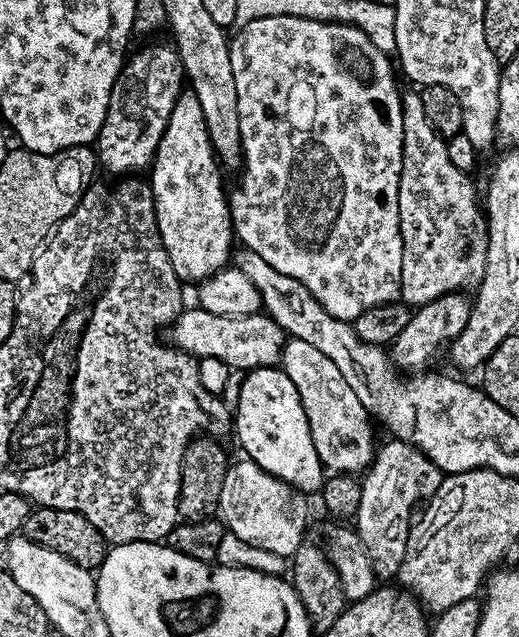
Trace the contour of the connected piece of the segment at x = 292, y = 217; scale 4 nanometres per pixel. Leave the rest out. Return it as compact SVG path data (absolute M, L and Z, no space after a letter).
M292 16L262 17L250 22L235 34L237 36L231 37L228 49L230 70L234 73L238 90L239 130L244 146L242 166L243 172L245 171L240 186L229 191L229 208L235 237L243 247L258 254L279 273L302 282L334 318L353 322L371 307L393 303L399 297L402 278L402 230L398 218L398 186L402 174L404 101L402 88L396 85L398 72L389 53L380 50L360 28L332 23L330 20L314 21Z

